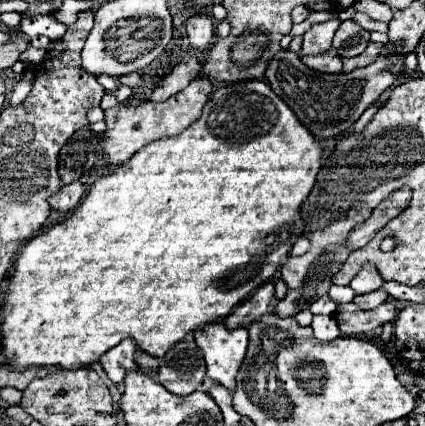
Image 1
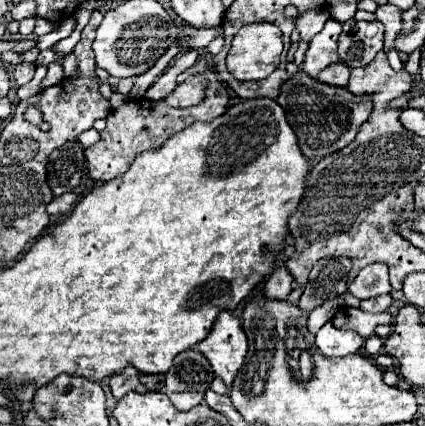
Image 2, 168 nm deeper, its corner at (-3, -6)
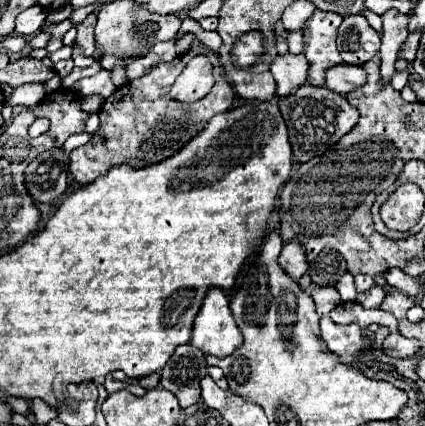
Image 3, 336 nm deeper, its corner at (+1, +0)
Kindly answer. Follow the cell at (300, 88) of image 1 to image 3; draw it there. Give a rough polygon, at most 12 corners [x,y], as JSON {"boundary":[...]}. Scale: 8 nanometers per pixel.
{"boundary":[[342,94],[278,98],[296,162],[324,154],[360,118]]}

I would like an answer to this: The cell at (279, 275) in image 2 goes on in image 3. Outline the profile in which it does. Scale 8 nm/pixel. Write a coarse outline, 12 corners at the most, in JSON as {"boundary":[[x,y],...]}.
{"boundary":[[298,242],[284,244],[280,268],[300,280],[308,270],[304,248]]}

